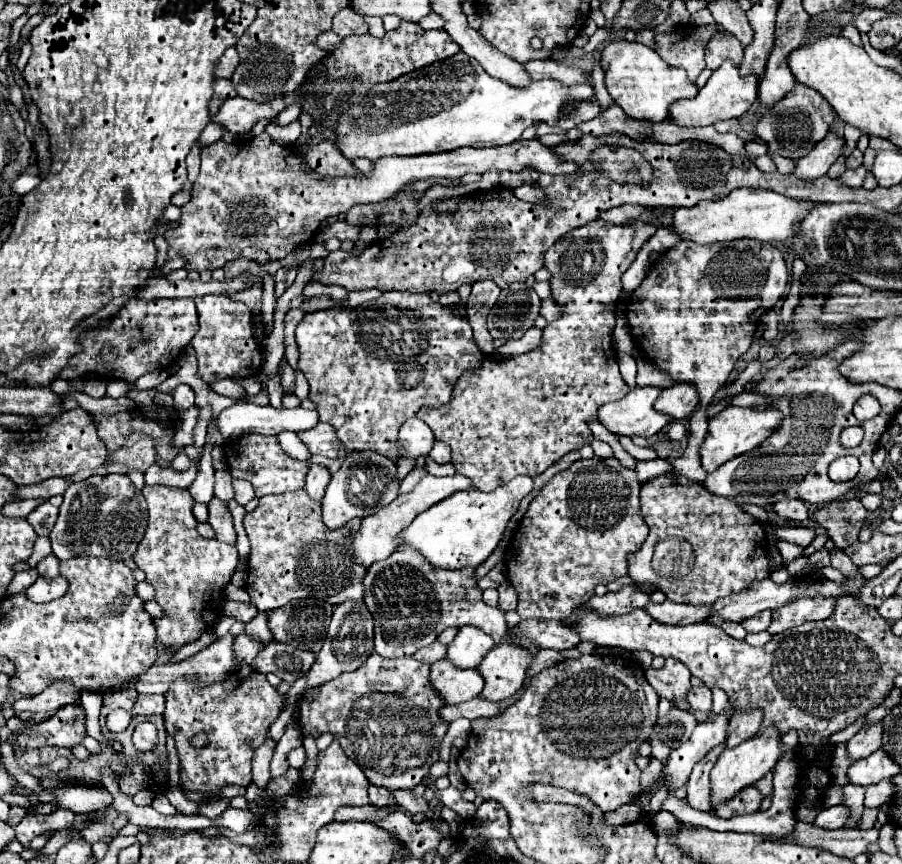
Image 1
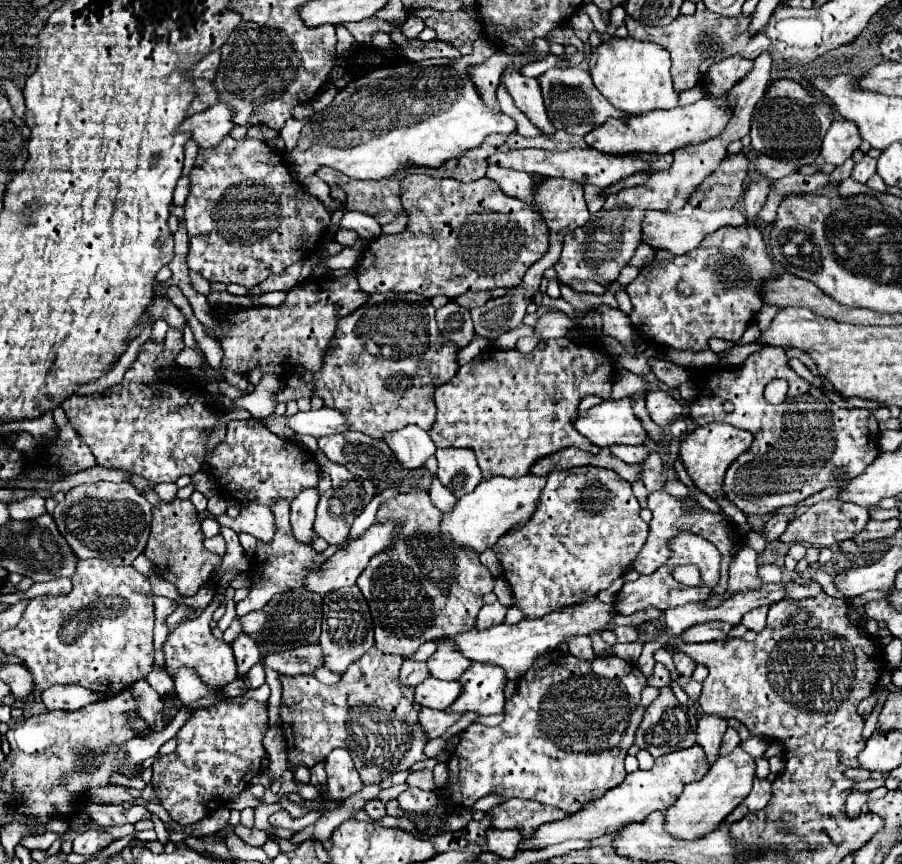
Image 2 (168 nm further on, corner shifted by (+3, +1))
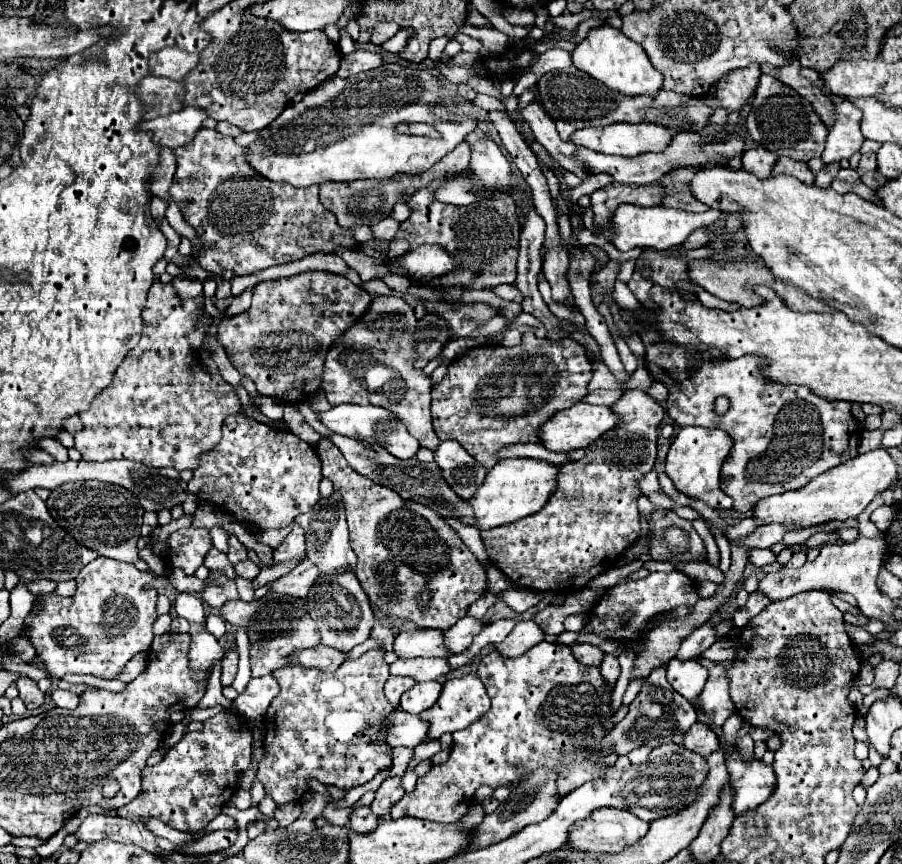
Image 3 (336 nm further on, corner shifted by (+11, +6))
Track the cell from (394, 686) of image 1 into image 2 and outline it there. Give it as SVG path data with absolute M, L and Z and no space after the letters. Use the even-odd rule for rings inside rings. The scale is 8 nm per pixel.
M370 648L352 664L336 684L322 684L312 674L280 676L282 682L282 730L288 744L288 764L312 768L334 748L346 748L356 764L364 784L378 784L394 772L410 770L412 764L428 760L424 746L426 732L420 728L420 704L414 700L414 688L400 684L400 662L396 654Z

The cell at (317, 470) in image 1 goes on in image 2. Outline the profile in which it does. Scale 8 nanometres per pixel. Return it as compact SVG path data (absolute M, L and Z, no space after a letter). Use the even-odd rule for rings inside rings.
M306 488L304 492L300 492L300 496L296 496L292 500L292 512L290 512L290 524L294 530L296 540L300 542L312 542L314 540L314 512L316 512L316 504L318 504L318 488Z

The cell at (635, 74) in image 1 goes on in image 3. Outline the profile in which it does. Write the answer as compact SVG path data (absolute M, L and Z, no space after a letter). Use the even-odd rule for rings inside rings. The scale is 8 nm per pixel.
M608 23L588 31L586 39L574 47L572 63L612 91L620 91L624 95L650 95L662 89L662 77L652 67L646 51L636 41L628 39L620 29L614 29Z

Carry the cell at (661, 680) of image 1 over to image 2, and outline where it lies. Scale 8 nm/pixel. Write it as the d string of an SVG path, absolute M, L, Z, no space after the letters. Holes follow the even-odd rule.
M676 652L672 658L674 658L674 666L676 666L676 670L678 670L678 674L680 674L680 676L692 676L692 672L694 672L696 664L694 664L686 654Z

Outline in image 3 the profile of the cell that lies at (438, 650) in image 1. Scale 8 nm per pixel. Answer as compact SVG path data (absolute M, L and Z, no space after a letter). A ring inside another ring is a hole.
M390 677L386 681L386 687L384 687L384 693L386 693L386 699L398 709L398 703L400 703L400 697L404 691L408 691L410 687L414 687L416 681L410 679L410 677Z

